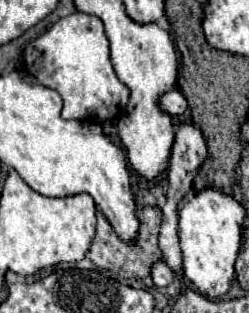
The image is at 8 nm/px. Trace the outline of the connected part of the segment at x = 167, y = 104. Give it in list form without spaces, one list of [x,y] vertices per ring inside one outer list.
[[[174,88],[174,90],[170,90],[170,92],[166,92],[166,94],[162,96],[160,106],[162,106],[162,110],[166,110],[168,114],[178,116],[178,114],[184,114],[184,112],[186,112],[188,102],[186,102],[186,98],[182,96],[182,92]]]

